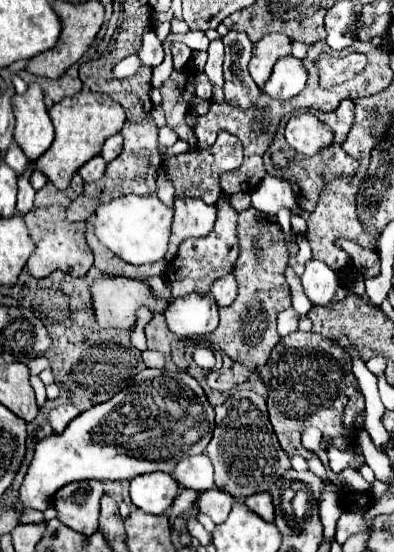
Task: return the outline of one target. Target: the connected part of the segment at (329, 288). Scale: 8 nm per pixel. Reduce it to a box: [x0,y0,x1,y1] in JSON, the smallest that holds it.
[301,260,339,306]

